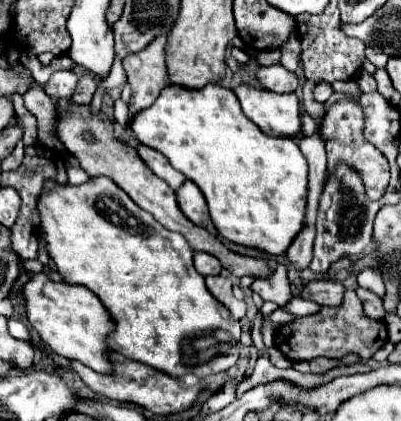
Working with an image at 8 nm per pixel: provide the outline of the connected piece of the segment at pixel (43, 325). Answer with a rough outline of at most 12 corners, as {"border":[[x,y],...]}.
{"border":[[36,273],[30,325],[54,353],[112,373],[114,319],[90,289]]}

